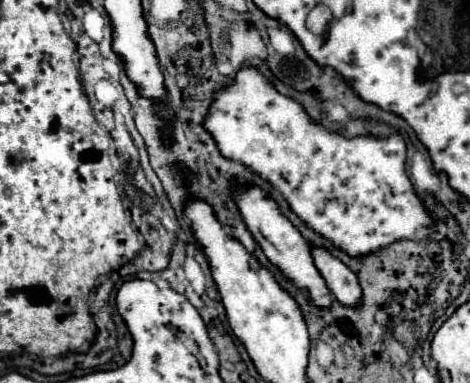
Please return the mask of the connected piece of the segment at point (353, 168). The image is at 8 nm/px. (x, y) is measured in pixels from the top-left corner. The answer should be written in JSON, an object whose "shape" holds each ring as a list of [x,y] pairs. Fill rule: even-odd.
{"shape":[[[240,68],[230,84],[222,90],[214,90],[214,102],[206,114],[204,128],[214,136],[222,156],[244,164],[270,182],[286,198],[290,210],[310,230],[330,240],[352,258],[368,256],[370,252],[382,250],[382,246],[412,238],[420,228],[430,228],[430,224],[434,224],[434,218],[406,176],[406,142],[400,134],[392,134],[388,138],[346,138],[338,132],[330,132],[322,124],[314,122],[298,100],[282,96],[258,68]]]}

